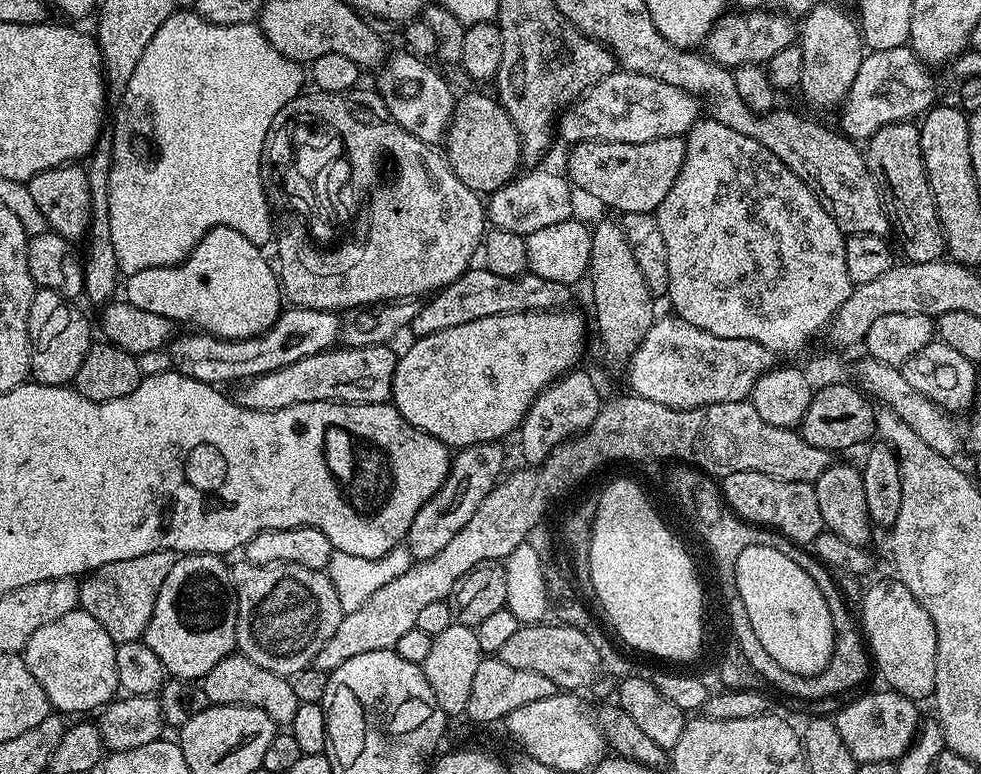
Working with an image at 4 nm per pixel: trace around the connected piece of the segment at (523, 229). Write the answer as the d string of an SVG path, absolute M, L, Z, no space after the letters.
M544 166L533 167L525 176L517 175L506 186L502 186L487 197L487 223L492 228L510 230L510 234L527 238L530 234L534 234L534 230L542 230L542 226L554 226L554 222L573 219L574 189L561 173L560 176L556 172L547 172Z

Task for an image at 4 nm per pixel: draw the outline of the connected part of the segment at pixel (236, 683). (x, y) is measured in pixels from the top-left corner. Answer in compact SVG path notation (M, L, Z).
M239 654L222 658L222 662L218 662L218 666L214 666L214 670L204 676L202 687L206 698L212 704L241 704L257 708L265 712L277 726L291 725L301 704L298 698L294 698L291 679L274 674L270 670L262 670L262 666L250 662L248 656Z

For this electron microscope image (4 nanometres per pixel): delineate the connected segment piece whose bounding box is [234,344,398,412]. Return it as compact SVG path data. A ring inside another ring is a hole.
M371 344L361 348L337 346L326 352L319 352L310 358L302 358L282 370L256 376L245 380L235 389L235 403L243 408L259 412L273 412L302 402L322 402L323 400L339 401L351 384L384 384L391 385L392 375L396 369L398 352L388 344Z

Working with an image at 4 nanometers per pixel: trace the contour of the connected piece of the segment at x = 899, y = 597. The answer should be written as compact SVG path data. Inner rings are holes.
M899 578L880 580L868 588L864 596L864 605L860 608L862 635L870 653L875 671L885 680L891 691L902 694L908 700L923 702L936 690L936 655L938 638L930 614L906 590ZM864 619L864 624L863 620Z

